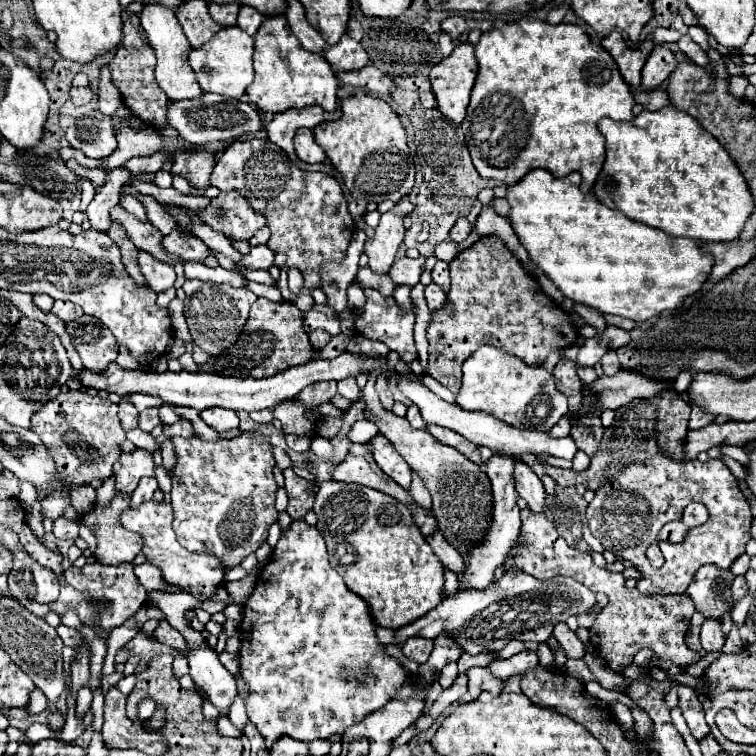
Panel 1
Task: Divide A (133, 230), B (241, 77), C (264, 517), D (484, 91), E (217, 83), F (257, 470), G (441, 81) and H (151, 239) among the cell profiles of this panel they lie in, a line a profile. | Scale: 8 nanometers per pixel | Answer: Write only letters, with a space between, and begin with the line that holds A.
A H
B E
C F
D
G

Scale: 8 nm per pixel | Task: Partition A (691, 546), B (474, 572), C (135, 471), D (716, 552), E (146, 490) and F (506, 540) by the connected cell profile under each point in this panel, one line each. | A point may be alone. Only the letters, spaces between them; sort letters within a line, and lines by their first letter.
A D
B F
C
E

